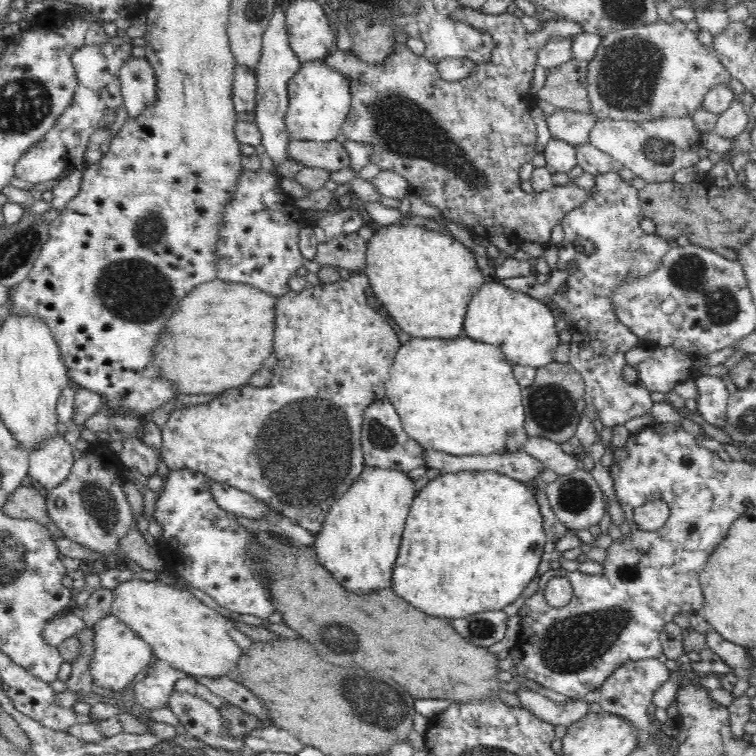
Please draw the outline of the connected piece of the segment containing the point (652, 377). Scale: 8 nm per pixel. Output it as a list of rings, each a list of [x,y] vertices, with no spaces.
[[[657,347],[652,356],[637,364],[641,386],[648,392],[668,394],[676,384],[694,378],[694,356],[670,347]]]

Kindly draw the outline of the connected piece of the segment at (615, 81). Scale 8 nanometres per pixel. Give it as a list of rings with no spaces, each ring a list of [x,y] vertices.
[[[658,20],[655,23],[640,25],[639,27],[618,29],[602,37],[594,58],[588,62],[586,88],[588,90],[591,110],[598,119],[633,120],[634,123],[638,123],[638,120],[645,122],[646,120],[658,119],[660,116],[686,116],[694,114],[698,106],[703,103],[704,97],[709,92],[709,89],[713,88],[714,84],[728,84],[728,82],[730,82],[730,76],[731,74],[720,62],[716,51],[708,49],[708,47],[700,43],[698,39],[696,39],[696,33],[686,28],[686,23],[675,20],[672,24],[667,24],[664,21]]]

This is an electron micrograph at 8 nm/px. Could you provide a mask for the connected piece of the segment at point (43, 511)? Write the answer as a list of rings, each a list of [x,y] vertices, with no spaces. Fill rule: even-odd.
[[[18,487],[6,500],[2,512],[14,519],[34,519],[42,523],[52,535],[63,536],[60,527],[55,526],[47,510],[46,497],[30,487]]]

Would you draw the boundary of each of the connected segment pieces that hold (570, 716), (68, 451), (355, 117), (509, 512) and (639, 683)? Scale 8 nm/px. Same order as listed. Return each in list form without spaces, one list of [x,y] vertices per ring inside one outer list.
[[[520,690],[517,696],[522,708],[554,726],[564,726],[566,729],[571,724],[582,721],[589,713],[589,704],[583,698],[556,702],[532,690]]]
[[[58,435],[46,440],[42,447],[29,454],[29,476],[46,490],[63,483],[75,463],[72,445]]]
[[[462,6],[450,15],[469,26],[486,31],[495,43],[491,61],[481,63],[462,80],[442,79],[435,63],[412,52],[402,43],[395,44],[390,56],[378,65],[361,61],[351,51],[334,49],[328,54],[325,64],[341,72],[350,85],[351,109],[341,134],[347,140],[372,144],[376,151],[372,156],[373,164],[380,166],[382,171],[400,174],[408,181],[409,195],[420,196],[438,207],[444,218],[465,224],[472,235],[490,240],[502,234],[515,243],[550,245],[552,228],[560,224],[565,214],[586,203],[593,192],[571,184],[553,187],[543,194],[527,194],[522,191],[519,169],[531,162],[537,146],[536,122],[530,113],[535,97],[530,94],[530,89],[538,51],[543,45],[552,39],[561,39],[562,36],[576,36],[584,31],[583,26],[556,16],[551,20],[538,21],[538,28],[534,32],[528,32],[519,18],[507,12],[486,14],[479,9]]]
[[[458,471],[431,480],[414,497],[395,560],[392,588],[418,610],[448,620],[504,610],[538,573],[547,541],[536,492],[525,483],[492,471]]]
[[[657,659],[625,662],[599,689],[602,711],[626,717],[626,720],[637,728],[640,745],[645,744],[649,740],[648,728],[652,724],[648,719],[648,705],[653,703],[653,695],[664,682],[668,681],[669,675],[665,664]]]

